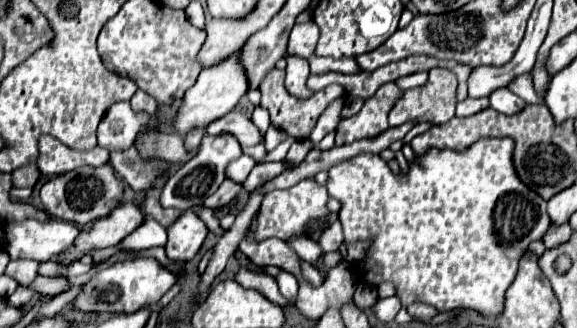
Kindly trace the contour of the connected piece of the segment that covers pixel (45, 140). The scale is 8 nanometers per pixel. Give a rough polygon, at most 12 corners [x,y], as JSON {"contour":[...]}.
{"contour":[[50,135],[38,139],[36,165],[48,177],[82,165],[100,167],[110,151],[72,151]]}

